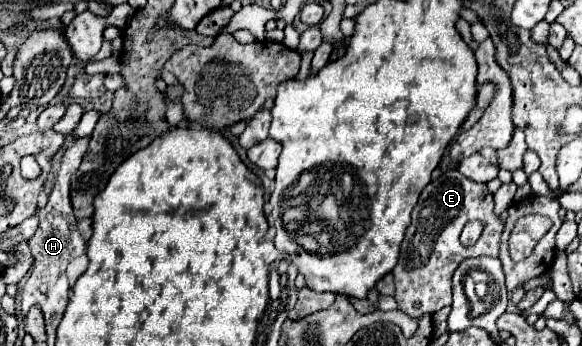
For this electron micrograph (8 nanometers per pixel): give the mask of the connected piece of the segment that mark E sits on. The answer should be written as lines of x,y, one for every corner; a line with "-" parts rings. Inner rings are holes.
449,169
441,177
433,179
423,189
413,209
413,221
401,247
401,259
393,271
399,309
409,317
421,317
423,313
437,313
439,309
451,305
451,279
459,263
481,255
499,257
503,229
505,223
493,211
493,195
487,191
485,183
467,179
459,169
-
475,219
483,223
481,239
471,247
463,247
459,235
465,223

